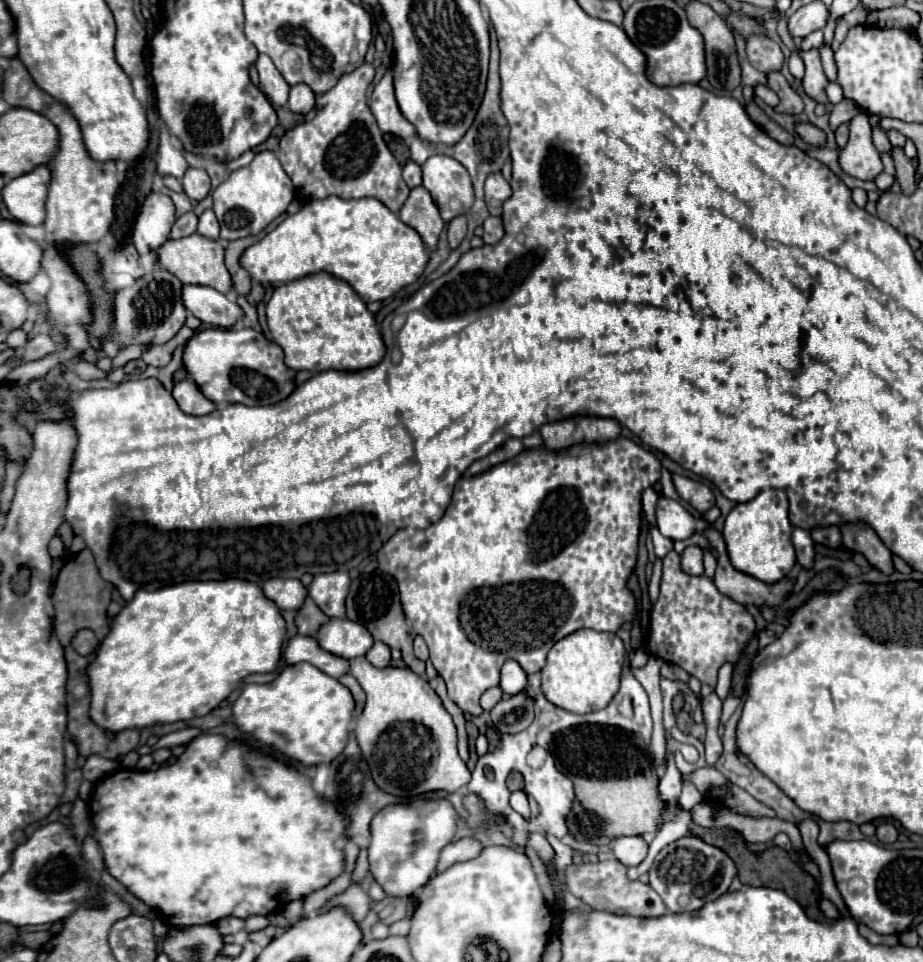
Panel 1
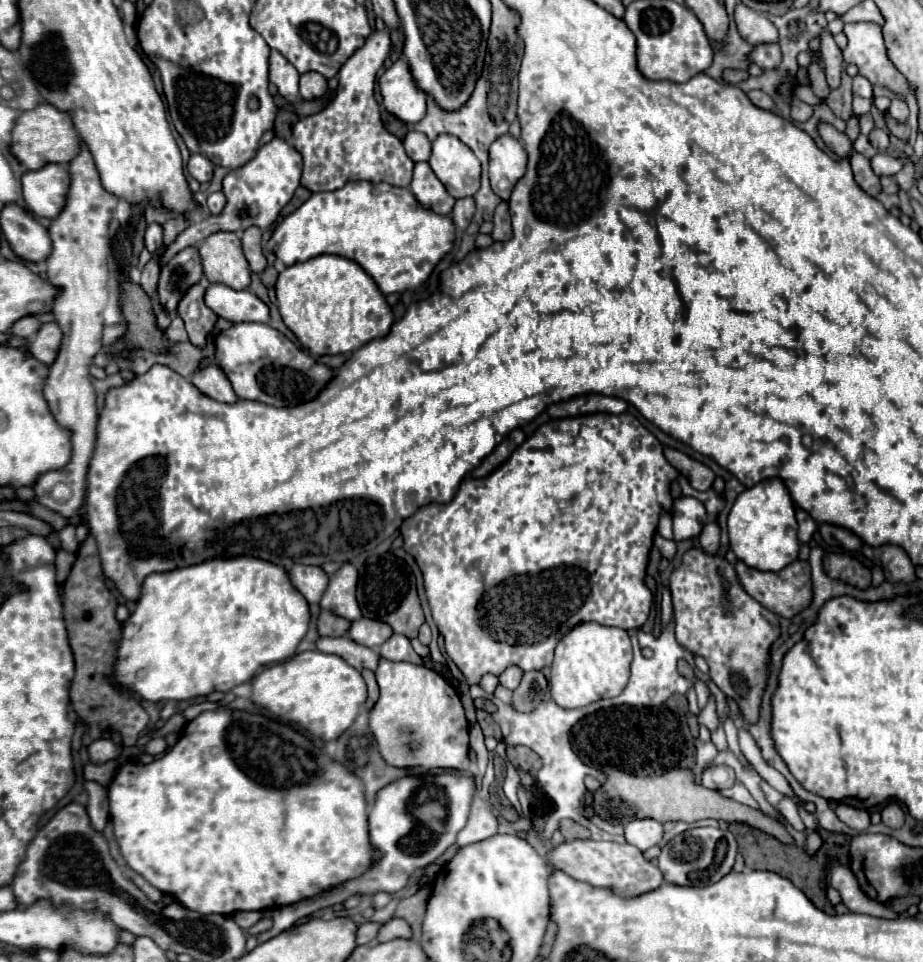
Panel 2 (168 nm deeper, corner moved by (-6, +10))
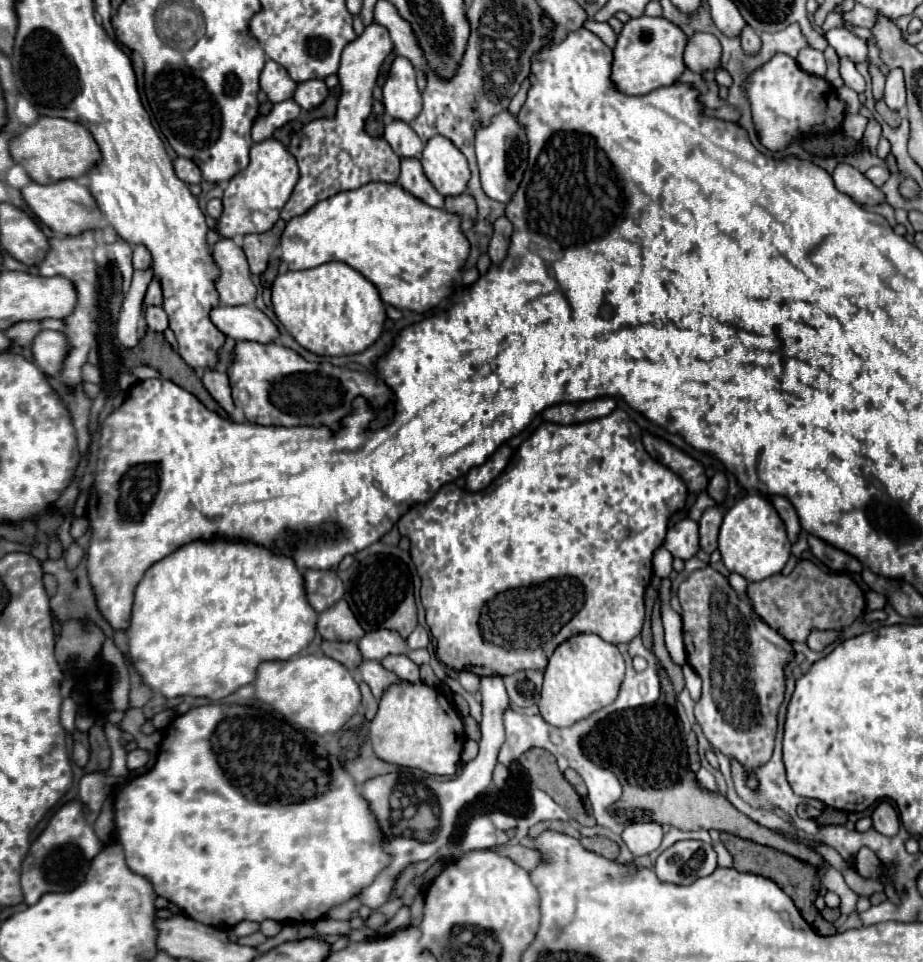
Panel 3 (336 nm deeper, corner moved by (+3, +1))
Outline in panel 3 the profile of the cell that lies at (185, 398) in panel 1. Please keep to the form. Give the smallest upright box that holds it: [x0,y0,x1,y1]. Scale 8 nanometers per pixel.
[203,370,235,414]

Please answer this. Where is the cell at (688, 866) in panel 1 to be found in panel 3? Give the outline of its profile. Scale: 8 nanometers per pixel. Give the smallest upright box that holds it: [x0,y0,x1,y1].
[655,840,717,884]

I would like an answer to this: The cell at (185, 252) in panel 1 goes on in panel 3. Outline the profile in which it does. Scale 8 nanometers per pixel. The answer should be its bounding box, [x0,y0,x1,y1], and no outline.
[213,238,257,306]

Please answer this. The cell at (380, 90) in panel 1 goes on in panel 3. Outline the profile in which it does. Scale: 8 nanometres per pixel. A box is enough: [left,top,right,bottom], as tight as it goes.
[383,56,421,122]

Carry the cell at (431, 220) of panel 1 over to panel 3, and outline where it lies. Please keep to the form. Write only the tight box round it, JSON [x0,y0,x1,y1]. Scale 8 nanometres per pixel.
[397,158,443,208]

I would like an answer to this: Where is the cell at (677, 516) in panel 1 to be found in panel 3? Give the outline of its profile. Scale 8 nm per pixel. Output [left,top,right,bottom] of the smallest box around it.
[663,518,699,560]

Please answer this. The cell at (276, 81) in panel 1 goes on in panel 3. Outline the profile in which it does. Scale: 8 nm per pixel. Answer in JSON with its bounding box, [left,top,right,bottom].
[261,60,297,102]

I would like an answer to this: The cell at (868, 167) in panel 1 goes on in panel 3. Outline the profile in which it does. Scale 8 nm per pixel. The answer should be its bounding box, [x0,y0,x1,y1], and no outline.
[865,168,889,186]

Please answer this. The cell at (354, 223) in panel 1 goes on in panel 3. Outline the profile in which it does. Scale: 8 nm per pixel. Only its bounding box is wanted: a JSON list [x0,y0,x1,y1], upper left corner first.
[281,182,469,312]

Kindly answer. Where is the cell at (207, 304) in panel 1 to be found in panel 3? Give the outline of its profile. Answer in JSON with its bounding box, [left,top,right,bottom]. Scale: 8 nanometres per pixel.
[211,304,279,344]

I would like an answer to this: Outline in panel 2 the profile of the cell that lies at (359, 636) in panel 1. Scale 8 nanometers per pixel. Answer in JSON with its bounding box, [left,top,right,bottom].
[348,619,392,647]

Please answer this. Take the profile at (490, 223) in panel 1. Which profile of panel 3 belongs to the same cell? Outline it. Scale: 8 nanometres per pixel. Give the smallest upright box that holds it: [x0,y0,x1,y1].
[489,218,513,266]

